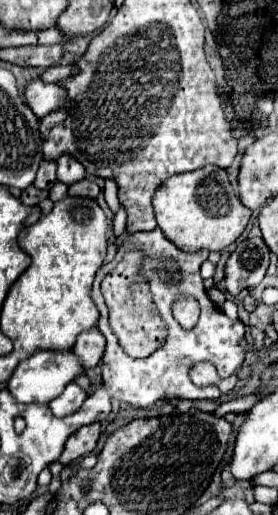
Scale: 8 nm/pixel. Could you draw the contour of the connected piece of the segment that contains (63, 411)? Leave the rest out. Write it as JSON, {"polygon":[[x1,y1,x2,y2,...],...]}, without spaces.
{"polygon":[[70,382,70,384,64,388,64,392,50,402,50,410,52,410,52,414,54,414,56,418,66,418,66,416,74,414,74,412,82,406,82,402,86,400,86,396,88,396,88,394,86,394,78,384]]}

